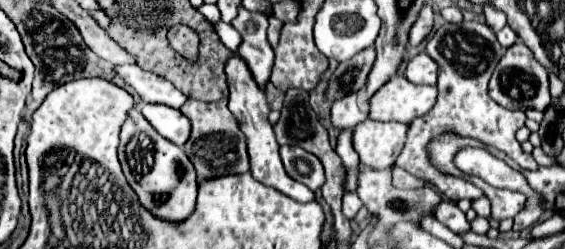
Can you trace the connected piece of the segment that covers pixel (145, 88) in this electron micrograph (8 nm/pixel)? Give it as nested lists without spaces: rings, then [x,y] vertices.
[[[136,64],[116,66],[116,72],[140,94],[140,98],[144,102],[180,108],[188,100],[188,96],[184,96],[180,90],[176,90],[172,82],[156,76],[154,72],[146,72]]]

